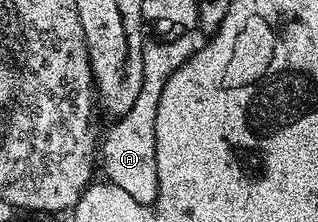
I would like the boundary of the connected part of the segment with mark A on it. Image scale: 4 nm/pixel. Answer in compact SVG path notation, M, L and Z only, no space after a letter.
M180 32L175 35L169 42L156 42L145 45L144 55L142 56L142 64L144 65L144 83L142 90L138 92L138 98L134 100L134 106L130 108L130 112L119 115L115 119L116 122L109 130L108 135L102 138L102 170L104 166L104 174L125 194L125 199L136 202L140 206L150 206L155 202L158 196L158 160L156 159L156 149L154 148L154 120L158 112L158 100L162 96L162 88L166 84L166 80L173 72L182 65L186 59L196 53L198 42L192 39L193 35L188 32Z

